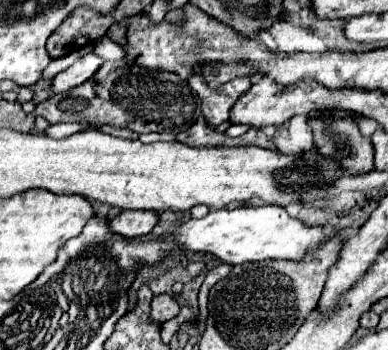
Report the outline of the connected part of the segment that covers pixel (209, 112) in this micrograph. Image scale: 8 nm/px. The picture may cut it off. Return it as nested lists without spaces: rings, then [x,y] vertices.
[[[197,64],[193,76],[187,80],[189,86],[199,94],[201,98],[201,108],[203,108],[203,114],[207,118],[207,122],[211,126],[219,126],[221,122],[229,120],[229,112],[233,108],[233,104],[237,102],[237,98],[247,92],[253,84],[253,78],[251,76],[245,76],[245,78],[235,78],[235,80],[229,80],[227,84],[219,86],[219,88],[209,88],[205,82],[203,82],[203,66]]]

